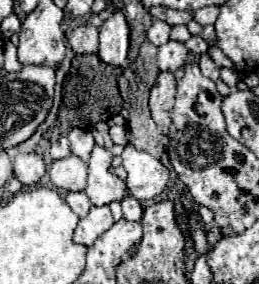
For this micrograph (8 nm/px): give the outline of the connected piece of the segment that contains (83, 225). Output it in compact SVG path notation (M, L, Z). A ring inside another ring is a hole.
M91 206L89 214L79 220L73 240L85 246L93 246L97 236L105 232L105 228L109 228L111 224L113 224L113 216L109 206Z

